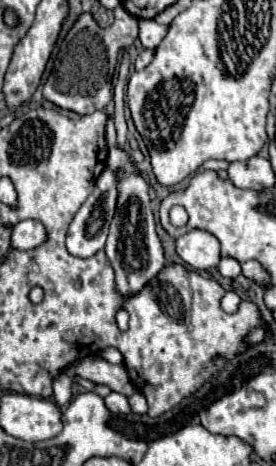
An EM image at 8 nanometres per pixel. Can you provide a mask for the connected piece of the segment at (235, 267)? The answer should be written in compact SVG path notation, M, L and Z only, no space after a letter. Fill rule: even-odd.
M222 258L222 262L220 262L218 270L220 270L220 274L222 274L222 276L236 278L238 274L241 274L241 265L238 264L236 260L232 260L232 258Z

